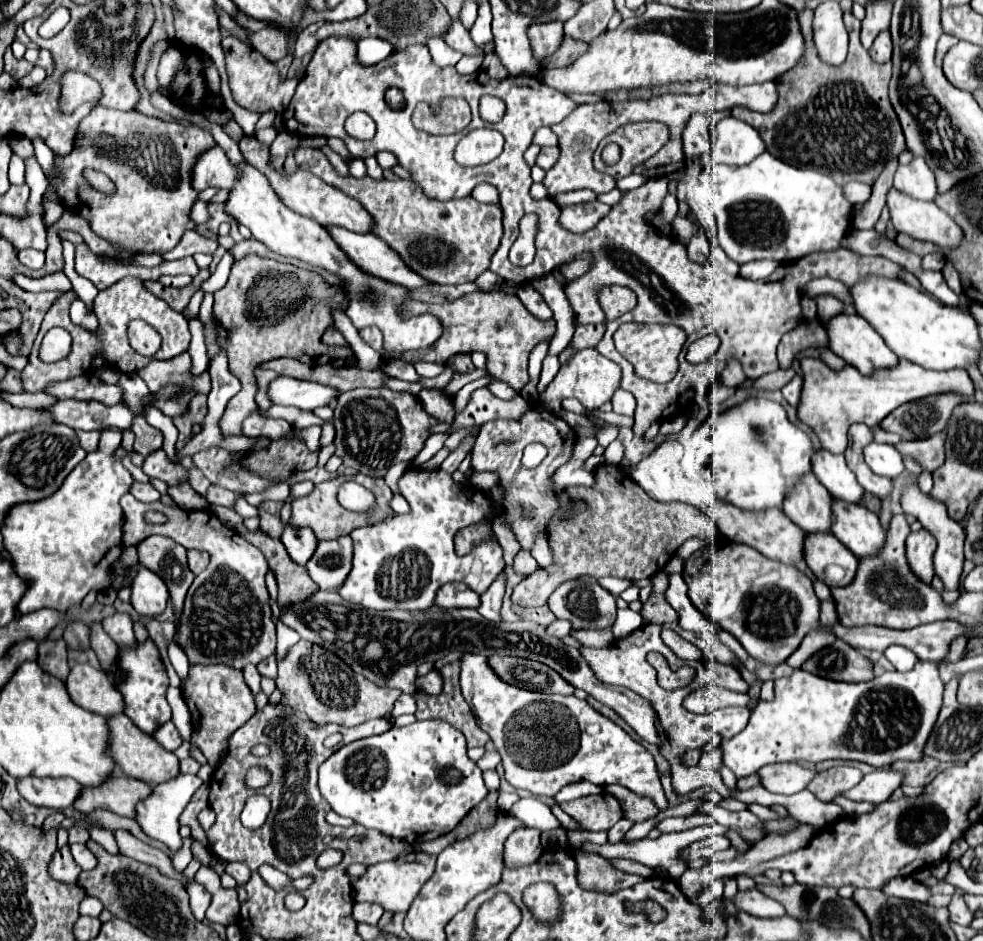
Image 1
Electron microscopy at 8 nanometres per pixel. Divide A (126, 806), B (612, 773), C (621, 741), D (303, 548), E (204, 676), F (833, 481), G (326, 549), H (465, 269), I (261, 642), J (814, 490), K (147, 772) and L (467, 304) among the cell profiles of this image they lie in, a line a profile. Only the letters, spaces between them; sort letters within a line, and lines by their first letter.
A
B C
D
E
F
G
H
I
J
K
L

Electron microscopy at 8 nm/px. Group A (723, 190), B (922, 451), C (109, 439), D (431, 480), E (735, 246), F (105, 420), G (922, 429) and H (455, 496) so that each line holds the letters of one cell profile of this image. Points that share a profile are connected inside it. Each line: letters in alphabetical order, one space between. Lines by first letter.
A E
B
C
D H
F
G

